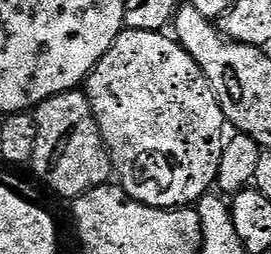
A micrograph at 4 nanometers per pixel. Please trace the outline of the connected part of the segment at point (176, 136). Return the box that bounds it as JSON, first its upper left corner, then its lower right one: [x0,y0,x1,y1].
[86,31,226,209]

